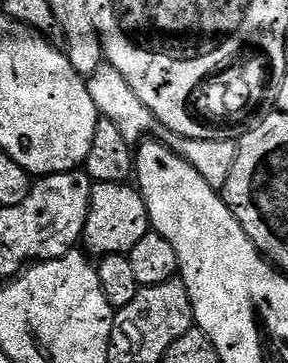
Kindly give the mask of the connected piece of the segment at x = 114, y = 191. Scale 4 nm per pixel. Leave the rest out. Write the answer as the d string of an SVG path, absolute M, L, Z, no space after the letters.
M94 183L91 187L89 211L85 219L81 245L92 258L98 259L131 253L140 239L151 229L149 211L145 207L145 199L134 184L128 183Z

